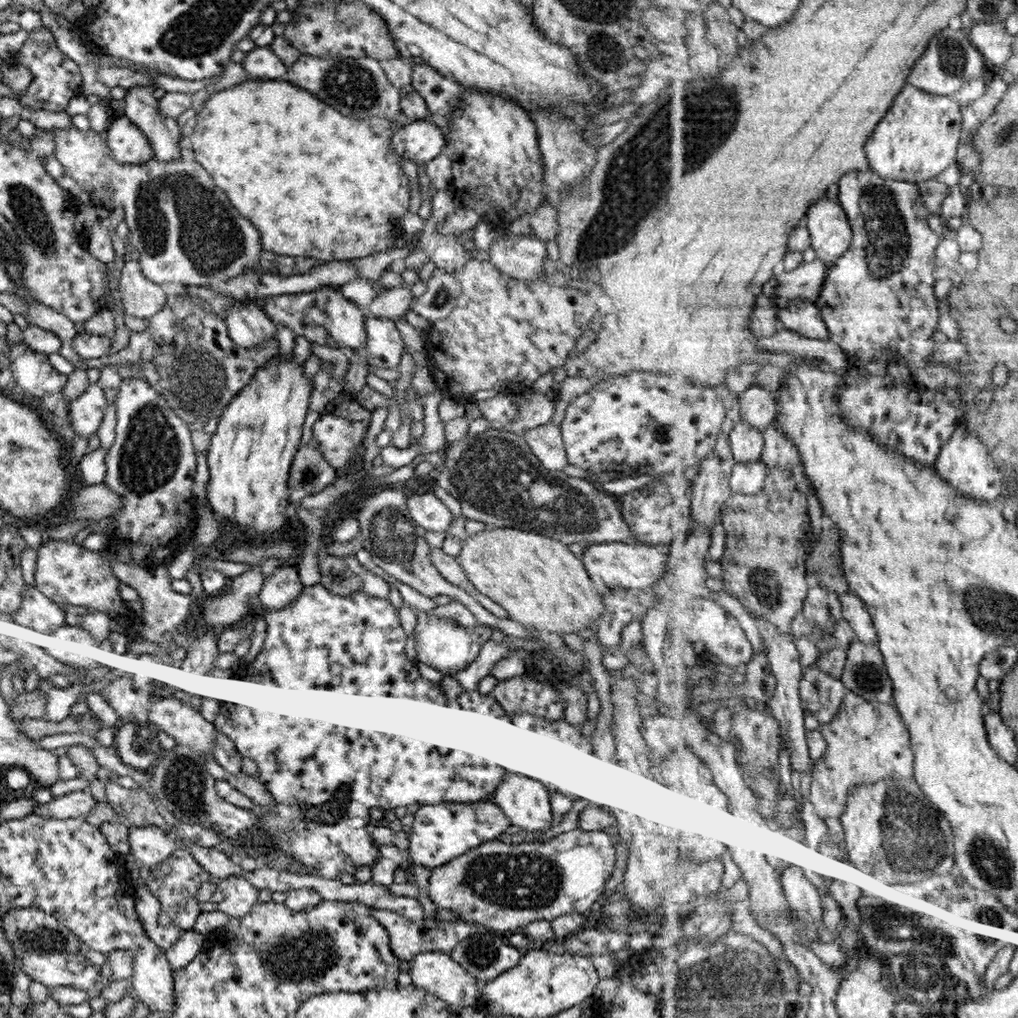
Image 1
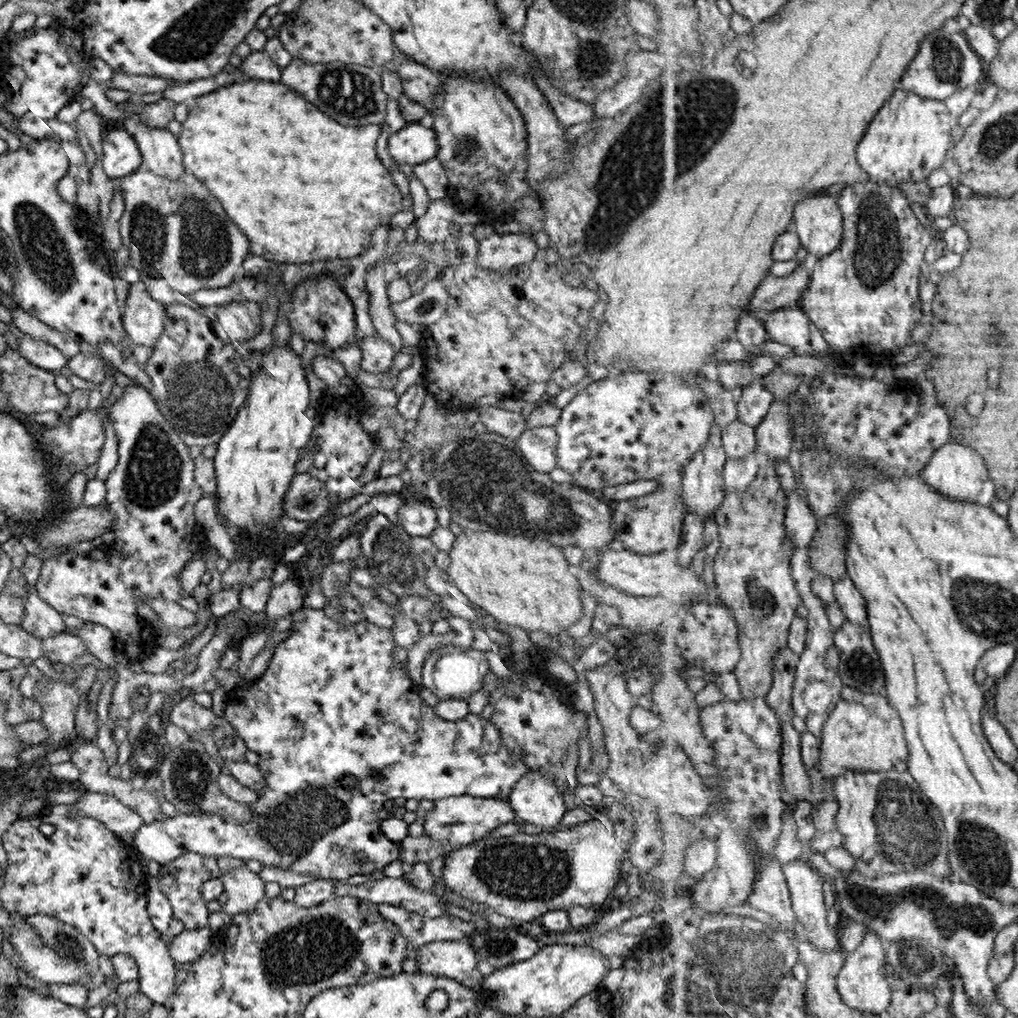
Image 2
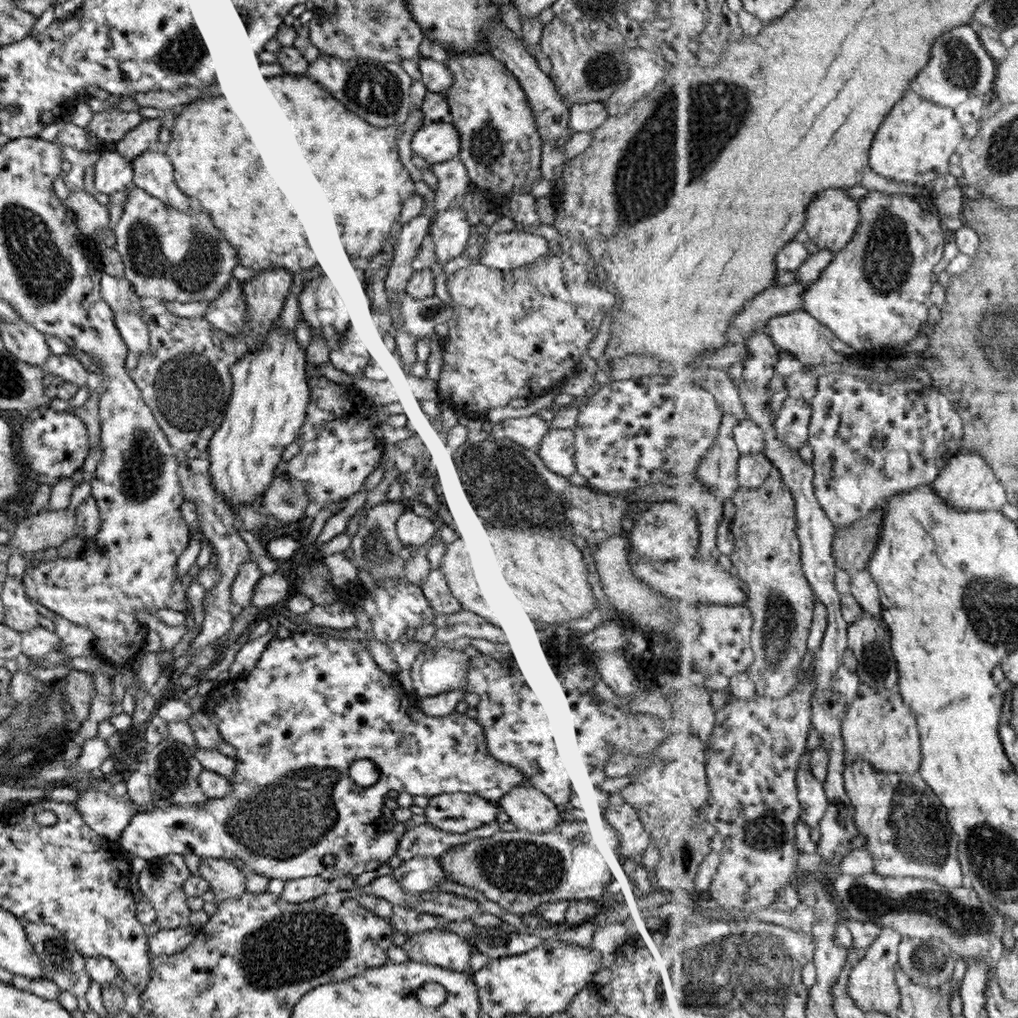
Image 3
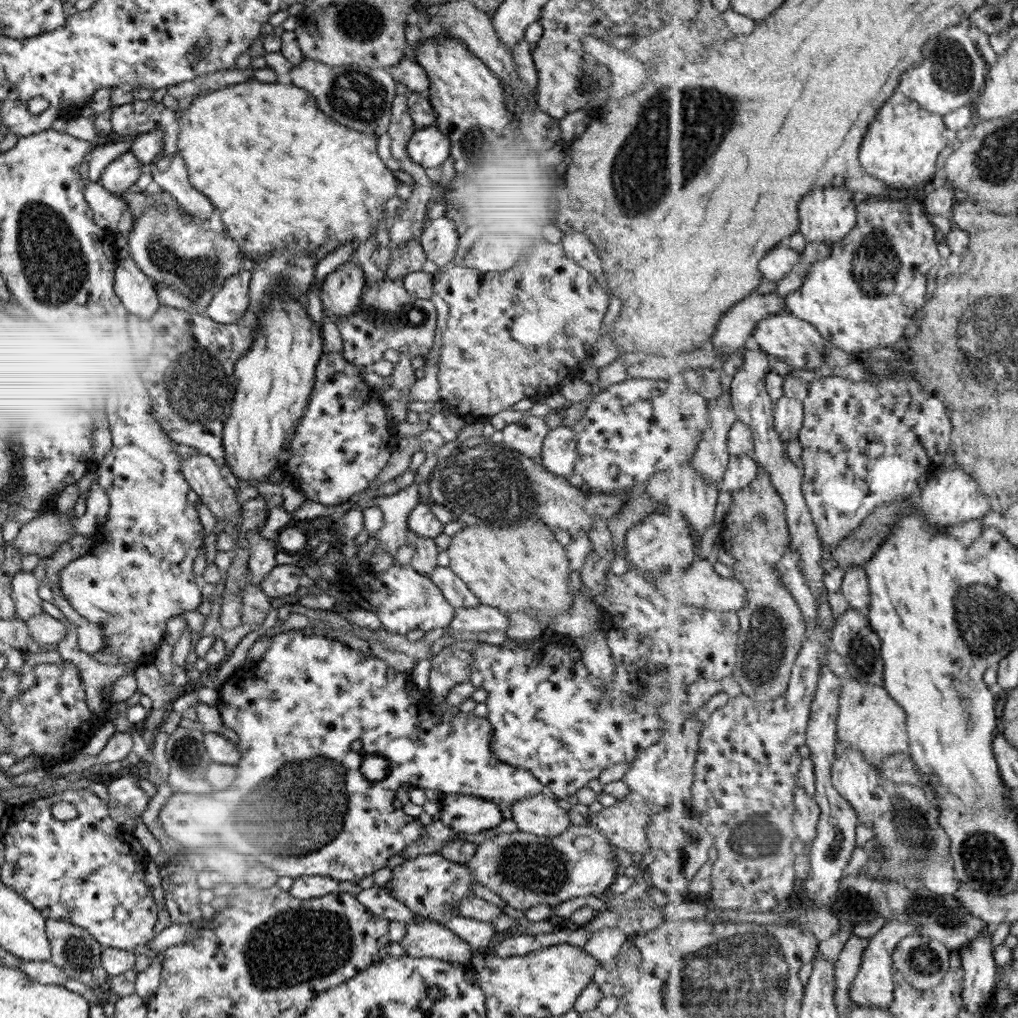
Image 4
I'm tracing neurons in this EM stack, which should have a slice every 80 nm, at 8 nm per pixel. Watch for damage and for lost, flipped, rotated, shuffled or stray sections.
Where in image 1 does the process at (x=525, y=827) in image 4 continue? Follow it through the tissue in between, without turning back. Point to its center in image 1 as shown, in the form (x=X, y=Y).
(x=526, y=802)

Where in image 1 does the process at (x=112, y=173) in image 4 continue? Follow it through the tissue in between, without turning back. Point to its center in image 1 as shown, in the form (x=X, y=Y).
(x=127, y=144)

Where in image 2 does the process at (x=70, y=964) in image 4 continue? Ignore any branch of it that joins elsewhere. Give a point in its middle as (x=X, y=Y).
(x=66, y=941)

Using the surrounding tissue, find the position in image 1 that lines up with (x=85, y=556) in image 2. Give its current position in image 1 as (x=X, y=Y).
(x=82, y=541)

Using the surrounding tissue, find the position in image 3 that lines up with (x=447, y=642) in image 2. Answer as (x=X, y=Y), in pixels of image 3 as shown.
(x=431, y=640)

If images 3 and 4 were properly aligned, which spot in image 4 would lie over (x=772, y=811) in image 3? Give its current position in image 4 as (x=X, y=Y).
(x=766, y=814)

